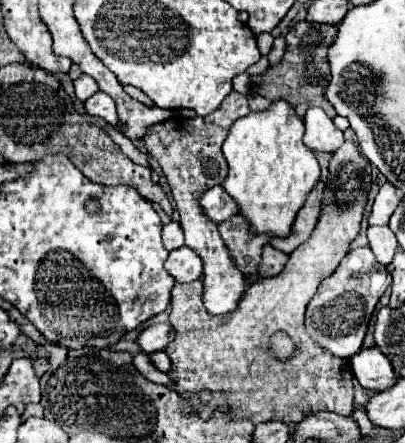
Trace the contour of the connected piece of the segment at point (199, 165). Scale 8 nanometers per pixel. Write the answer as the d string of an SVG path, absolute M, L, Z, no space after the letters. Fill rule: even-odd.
M231 91L221 107L217 107L207 117L195 117L195 119L169 119L161 125L155 125L149 129L147 137L143 139L149 155L157 157L157 161L163 167L163 173L169 181L171 193L175 197L179 215L181 215L181 229L185 233L185 247L193 249L201 261L203 261L203 305L211 315L225 315L233 313L237 309L237 303L241 295L245 293L245 279L241 277L239 269L235 269L233 261L229 261L229 253L225 251L225 243L221 241L221 235L217 233L217 225L211 223L199 207L201 193L207 189L221 185L221 181L227 177L227 161L223 157L221 145L231 129L231 125L249 115L251 109L247 105L247 97Z

